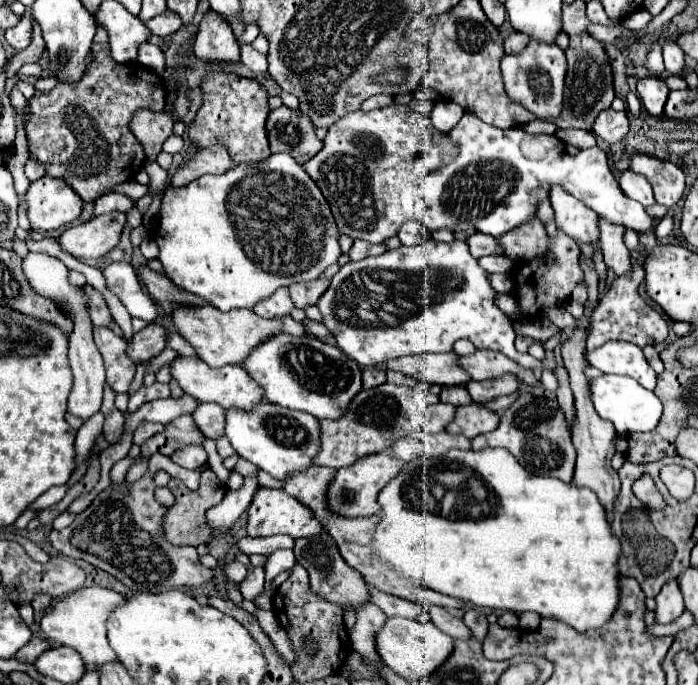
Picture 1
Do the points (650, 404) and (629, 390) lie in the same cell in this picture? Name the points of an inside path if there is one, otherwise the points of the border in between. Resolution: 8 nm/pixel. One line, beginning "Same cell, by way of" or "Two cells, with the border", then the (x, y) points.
Same cell, by way of (640, 399)

